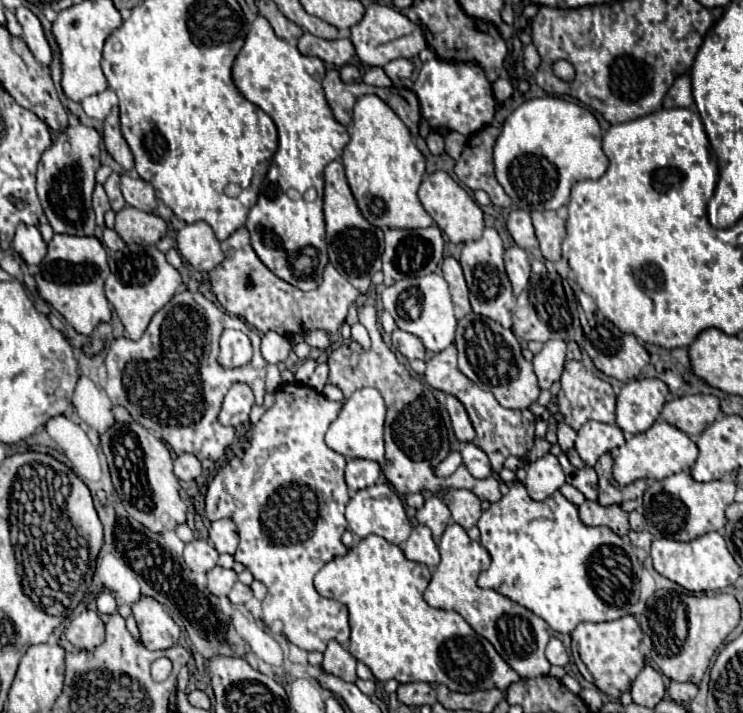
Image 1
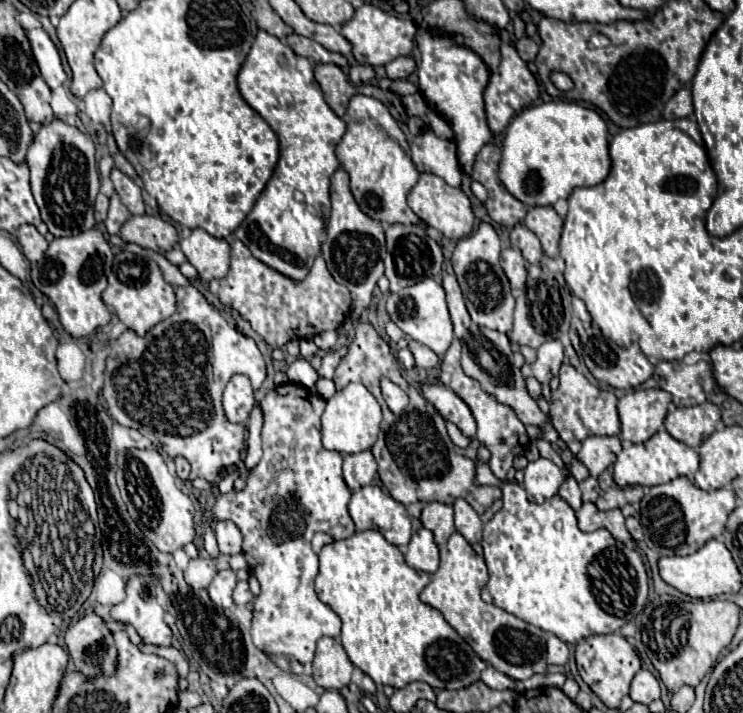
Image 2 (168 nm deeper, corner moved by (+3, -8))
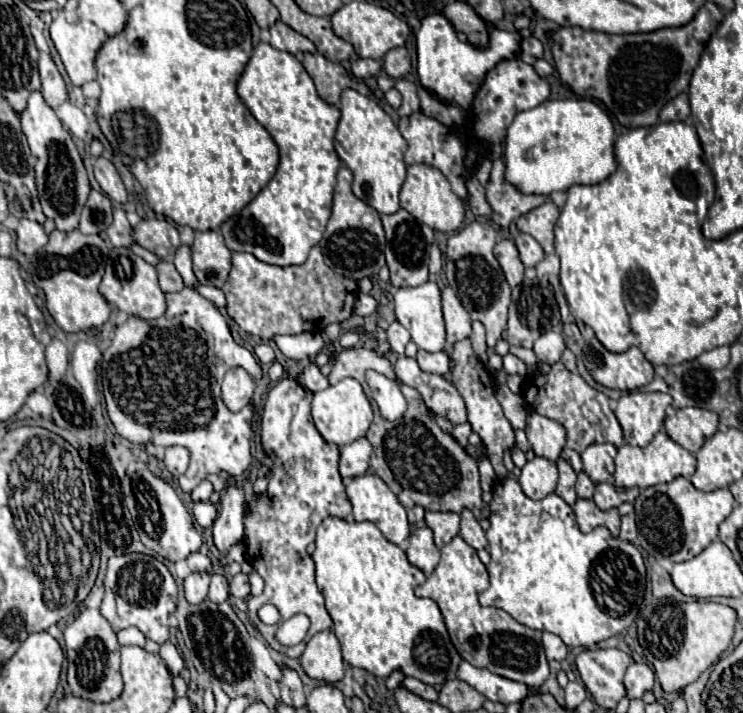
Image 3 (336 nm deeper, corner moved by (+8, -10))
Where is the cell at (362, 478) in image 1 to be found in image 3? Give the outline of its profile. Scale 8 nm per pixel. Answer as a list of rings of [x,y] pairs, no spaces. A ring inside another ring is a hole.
[[[363,438],[355,444],[349,444],[347,448],[341,448],[339,458],[339,472],[343,478],[357,478],[367,474],[369,468],[369,454],[373,452],[371,444]]]

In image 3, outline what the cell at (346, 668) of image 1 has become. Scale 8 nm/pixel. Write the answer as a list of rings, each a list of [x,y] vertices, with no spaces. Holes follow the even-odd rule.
[[[331,630],[317,632],[301,656],[301,666],[305,674],[313,680],[335,684],[343,678],[345,666],[341,658],[341,646]]]

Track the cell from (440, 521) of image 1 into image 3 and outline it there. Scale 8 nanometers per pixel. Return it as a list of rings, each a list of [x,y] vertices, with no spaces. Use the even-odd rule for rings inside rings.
[[[425,512],[425,524],[433,530],[437,548],[443,548],[459,534],[459,514],[455,512]]]

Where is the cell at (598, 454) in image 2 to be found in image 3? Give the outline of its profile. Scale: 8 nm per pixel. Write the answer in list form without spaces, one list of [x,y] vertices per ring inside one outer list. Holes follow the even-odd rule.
[[[595,443],[581,452],[583,472],[593,482],[607,482],[612,479],[615,471],[614,458],[617,448],[609,443]]]

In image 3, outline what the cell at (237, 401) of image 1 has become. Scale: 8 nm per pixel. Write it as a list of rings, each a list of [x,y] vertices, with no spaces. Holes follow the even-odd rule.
[[[231,368],[221,382],[221,396],[231,412],[239,412],[243,406],[247,406],[251,402],[253,390],[255,380],[243,368]]]

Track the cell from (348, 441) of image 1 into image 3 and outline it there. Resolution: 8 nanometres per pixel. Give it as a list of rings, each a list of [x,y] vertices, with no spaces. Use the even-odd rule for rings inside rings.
[[[345,378],[345,380],[337,382],[335,386],[325,388],[323,392],[315,392],[313,402],[311,402],[311,414],[313,414],[313,422],[319,430],[319,434],[323,436],[323,440],[337,444],[337,446],[347,446],[347,444],[353,444],[355,440],[363,438],[373,420],[373,408],[369,404],[361,384],[353,378]]]

